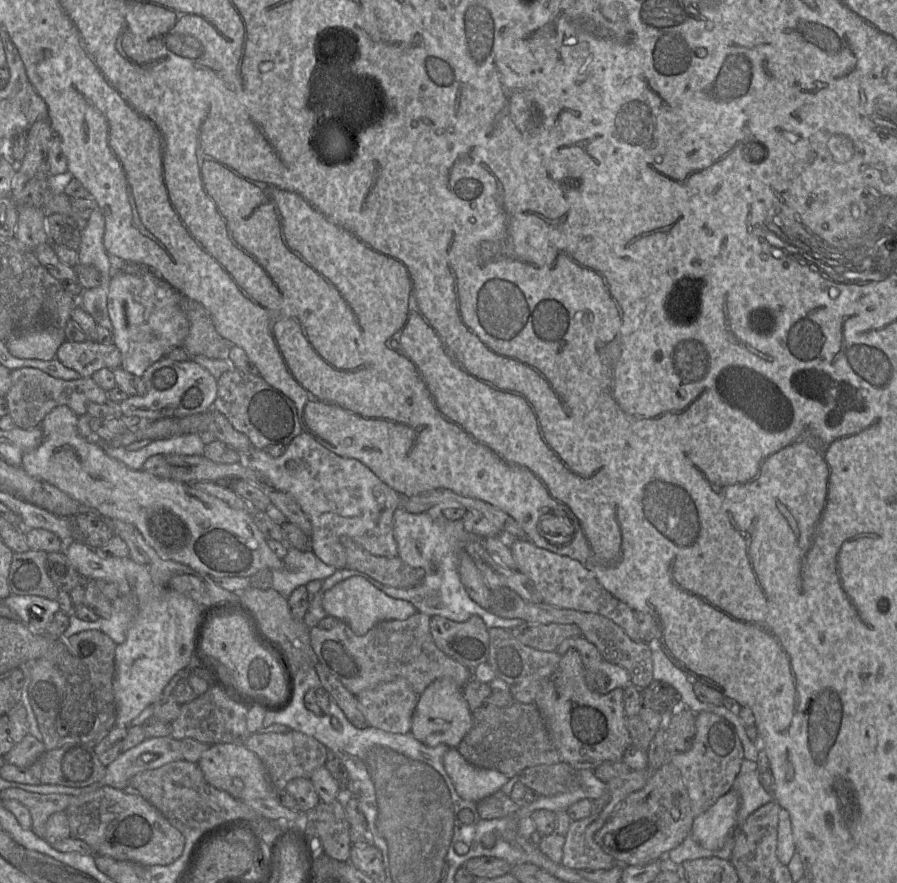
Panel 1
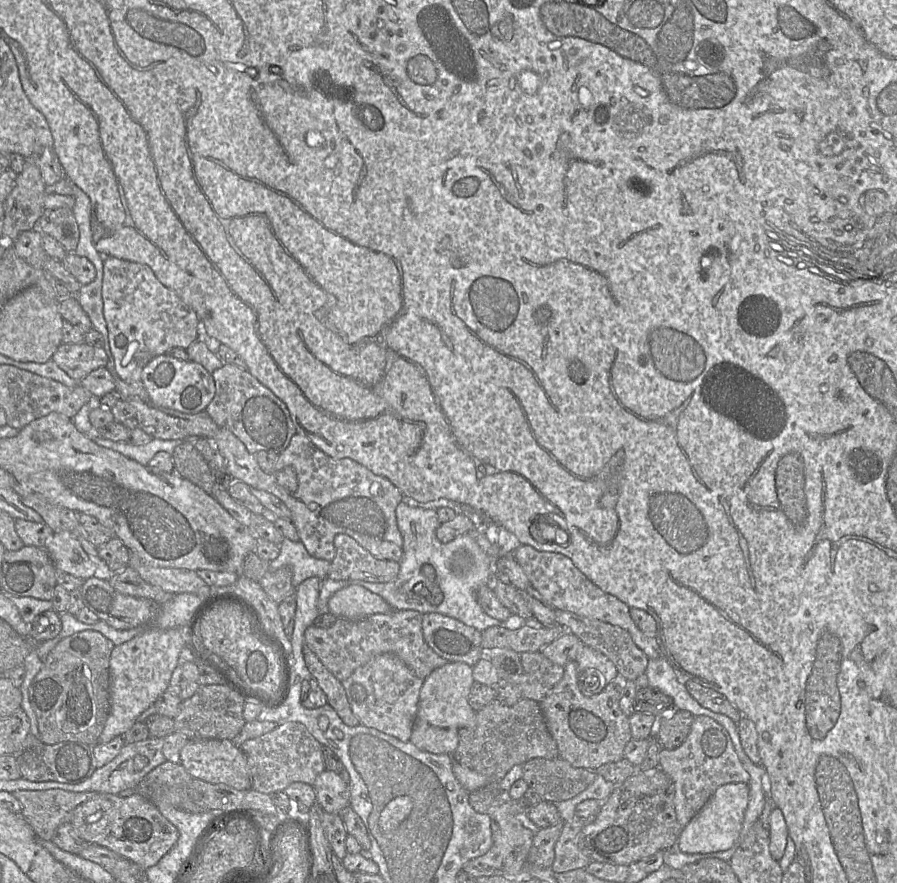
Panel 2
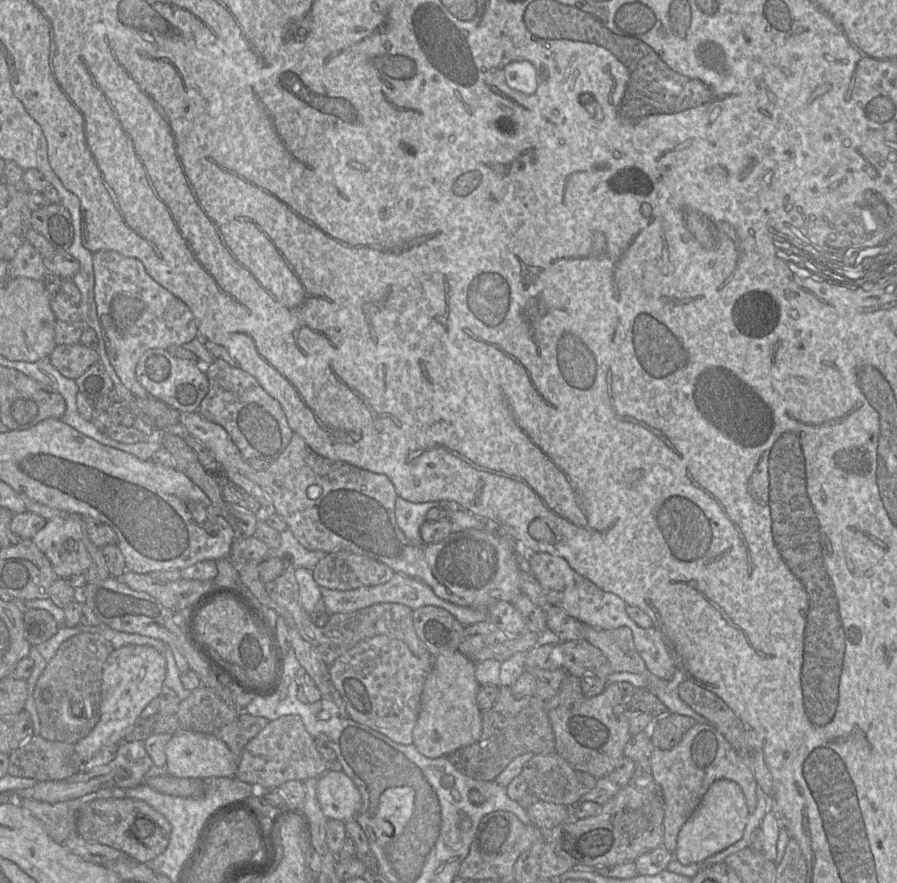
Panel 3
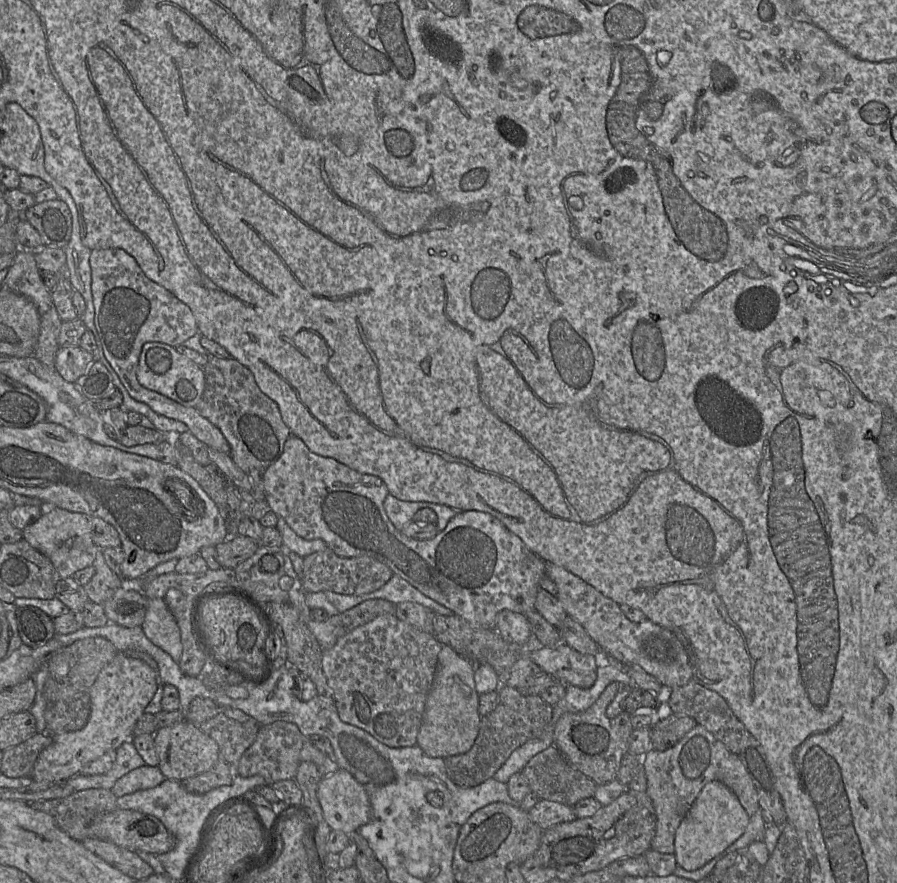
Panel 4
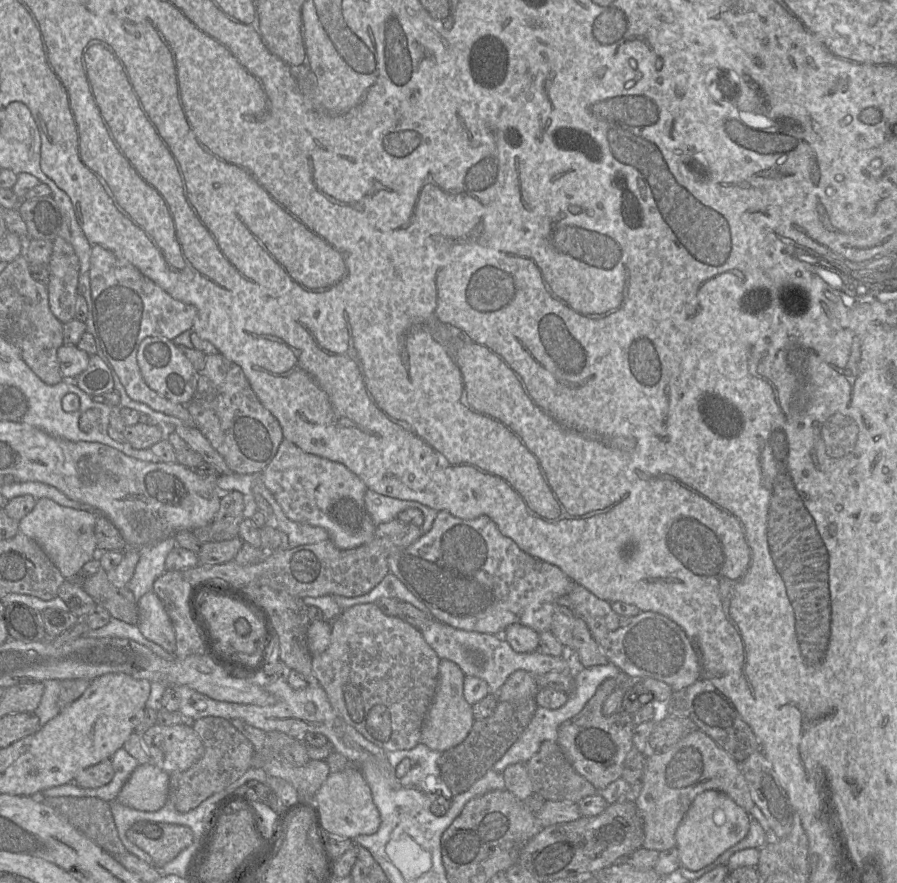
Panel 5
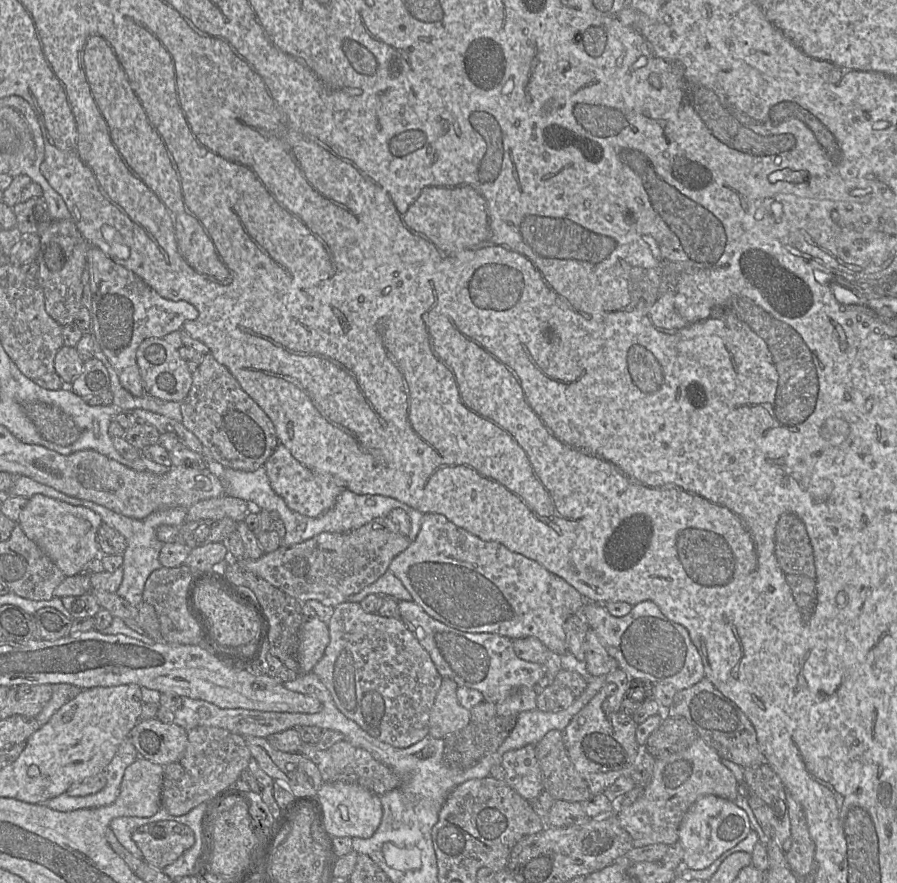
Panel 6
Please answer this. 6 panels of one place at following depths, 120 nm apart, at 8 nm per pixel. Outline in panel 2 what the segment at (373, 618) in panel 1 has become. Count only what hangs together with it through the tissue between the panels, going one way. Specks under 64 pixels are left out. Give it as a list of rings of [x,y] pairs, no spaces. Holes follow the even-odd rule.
[[[349,585],[336,591],[330,597],[328,607],[337,618],[348,620],[361,620],[393,610],[381,596],[359,585]]]

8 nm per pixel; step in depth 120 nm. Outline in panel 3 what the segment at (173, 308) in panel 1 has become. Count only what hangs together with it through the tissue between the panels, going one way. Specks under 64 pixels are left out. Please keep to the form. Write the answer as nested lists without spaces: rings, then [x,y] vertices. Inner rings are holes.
[[[102,250],[93,253],[93,269],[97,313],[109,361],[129,391],[136,397],[148,398],[150,394],[136,379],[136,367],[140,357],[149,349],[167,350],[170,347],[181,347],[192,341],[198,336],[196,319],[189,307],[157,283],[137,258],[127,257],[115,251]]]

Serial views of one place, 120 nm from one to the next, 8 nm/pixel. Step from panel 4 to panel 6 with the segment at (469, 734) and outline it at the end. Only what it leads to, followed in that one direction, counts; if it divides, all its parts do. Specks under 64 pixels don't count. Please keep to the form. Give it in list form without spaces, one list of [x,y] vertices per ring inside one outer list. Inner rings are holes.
[[[442,678],[429,717],[429,735],[436,739],[466,727],[470,722],[470,710],[457,700],[458,685],[449,678]]]

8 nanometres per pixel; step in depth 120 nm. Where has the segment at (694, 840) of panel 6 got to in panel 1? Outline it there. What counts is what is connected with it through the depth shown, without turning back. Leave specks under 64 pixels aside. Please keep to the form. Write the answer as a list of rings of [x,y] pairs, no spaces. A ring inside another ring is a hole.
[[[731,789],[694,819],[691,837],[705,849],[722,849],[730,833],[736,830],[739,805],[739,795]]]

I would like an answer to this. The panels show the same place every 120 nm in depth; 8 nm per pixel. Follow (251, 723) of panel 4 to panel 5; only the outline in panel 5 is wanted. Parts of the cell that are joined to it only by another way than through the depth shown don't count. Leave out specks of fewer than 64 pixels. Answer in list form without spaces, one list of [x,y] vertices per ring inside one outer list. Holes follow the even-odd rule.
[[[207,716],[195,720],[192,727],[204,745],[204,754],[187,770],[169,774],[168,798],[180,813],[195,809],[208,797],[224,790],[240,778],[251,768],[254,755],[252,743],[231,724],[230,720]]]

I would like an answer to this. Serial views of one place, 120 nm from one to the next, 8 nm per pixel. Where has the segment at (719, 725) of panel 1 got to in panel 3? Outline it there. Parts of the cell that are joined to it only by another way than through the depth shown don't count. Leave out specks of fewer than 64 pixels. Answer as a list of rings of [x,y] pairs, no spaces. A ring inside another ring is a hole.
[[[696,723],[690,728],[682,740],[671,750],[652,749],[649,753],[652,768],[652,780],[657,783],[664,796],[664,837],[662,846],[674,854],[677,846],[677,837],[682,826],[689,820],[699,806],[709,787],[717,780],[726,779],[737,783],[745,796],[749,816],[754,813],[757,806],[757,782],[725,737],[712,725]]]

